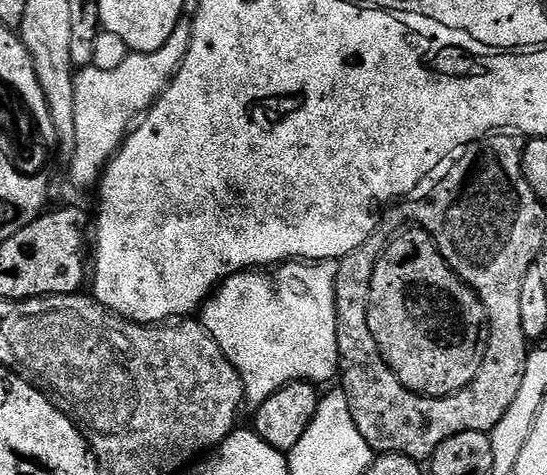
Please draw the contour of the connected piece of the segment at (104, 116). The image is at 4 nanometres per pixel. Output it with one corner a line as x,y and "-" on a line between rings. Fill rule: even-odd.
183,16
176,24
172,36
168,36
164,48
151,54
137,55
131,52
124,64
119,64
109,72
92,65
75,73
76,148
68,155
68,162
70,178
80,189
97,187
102,171
106,169
115,152
121,148
126,135
164,93
166,85
174,79
174,73
180,68
184,56
188,56
193,27
193,21

